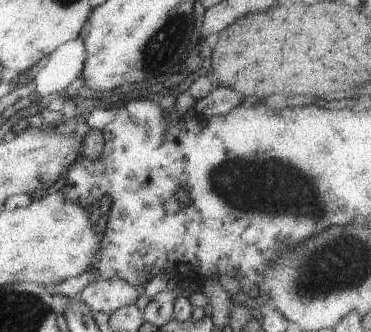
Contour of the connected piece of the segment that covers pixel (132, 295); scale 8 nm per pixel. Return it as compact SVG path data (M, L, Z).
M119 278L94 280L79 290L78 295L92 311L108 314L125 306L133 306L139 297L139 291L135 286Z

